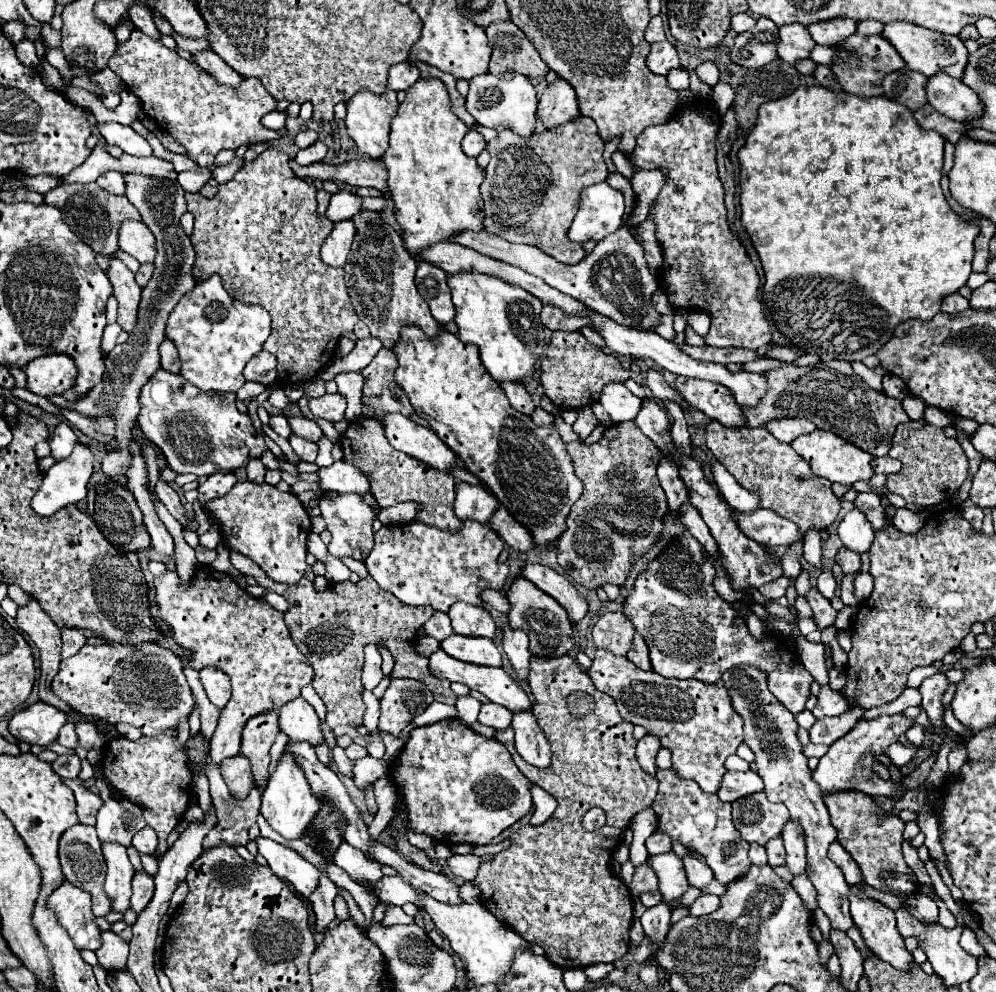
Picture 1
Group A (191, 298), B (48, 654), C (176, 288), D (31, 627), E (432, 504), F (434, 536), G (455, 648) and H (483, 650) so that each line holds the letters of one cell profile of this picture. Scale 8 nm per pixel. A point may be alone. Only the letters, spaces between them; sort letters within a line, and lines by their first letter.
A
B D
C
E
F
G H

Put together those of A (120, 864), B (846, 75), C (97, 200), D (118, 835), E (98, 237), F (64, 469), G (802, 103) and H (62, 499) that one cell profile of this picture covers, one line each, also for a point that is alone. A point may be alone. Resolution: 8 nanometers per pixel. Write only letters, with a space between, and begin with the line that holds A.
A
B
C E
D
F H
G

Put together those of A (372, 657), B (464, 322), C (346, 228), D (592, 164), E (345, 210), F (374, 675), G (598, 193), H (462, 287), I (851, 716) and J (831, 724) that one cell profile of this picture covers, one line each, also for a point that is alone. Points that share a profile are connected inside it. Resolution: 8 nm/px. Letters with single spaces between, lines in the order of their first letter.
A F
B H
C
D
E
G
I J

